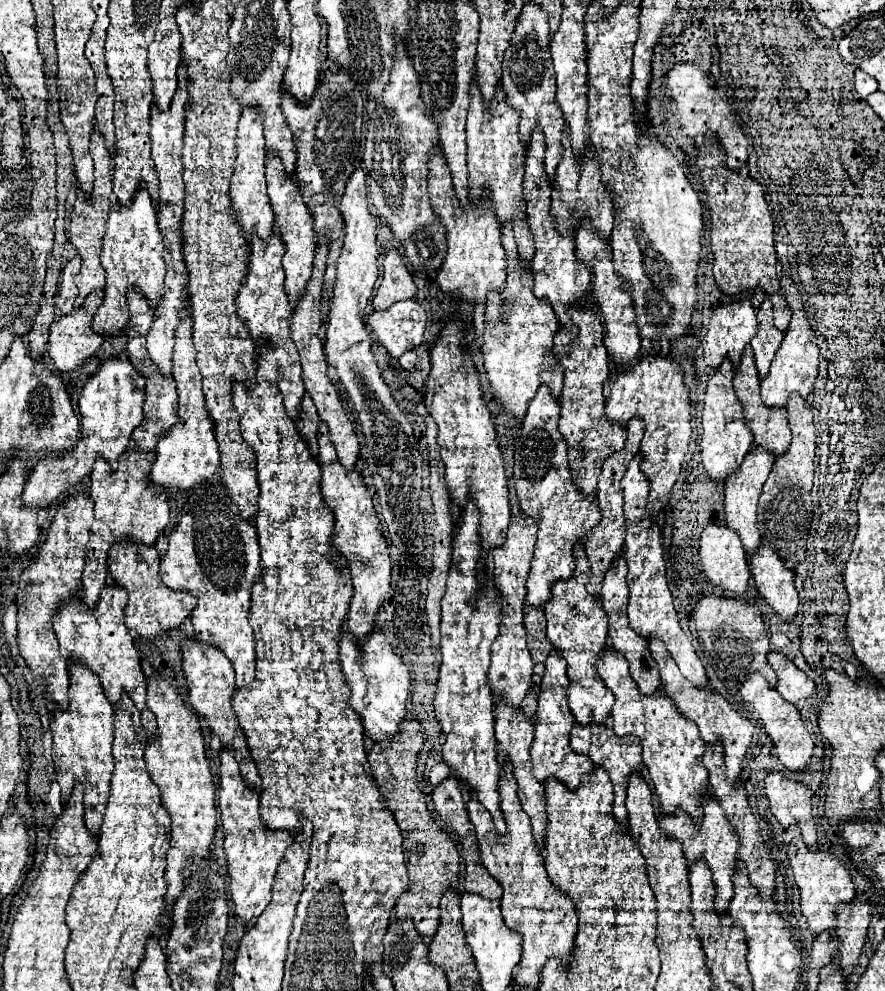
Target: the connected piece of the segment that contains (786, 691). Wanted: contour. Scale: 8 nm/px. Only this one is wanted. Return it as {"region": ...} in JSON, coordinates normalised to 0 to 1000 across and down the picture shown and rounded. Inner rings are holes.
{"region":[[[870,658],[868,660],[868,670],[879,680],[877,696],[884,700],[886,706],[890,706],[895,710],[904,710],[904,706],[920,700],[918,684],[913,684],[906,676],[902,676],[886,660]]]}

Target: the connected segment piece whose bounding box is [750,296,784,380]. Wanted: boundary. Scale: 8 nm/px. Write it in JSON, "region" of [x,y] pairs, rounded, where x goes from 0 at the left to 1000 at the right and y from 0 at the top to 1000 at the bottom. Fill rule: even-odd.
{"region":[[[866,299],[856,311],[856,335],[847,345],[850,353],[852,353],[854,369],[859,375],[859,383],[863,383],[868,379],[870,365],[872,365],[875,357],[879,355],[884,341],[886,341],[886,335],[881,335],[872,323],[872,303],[870,303],[870,299]]]}

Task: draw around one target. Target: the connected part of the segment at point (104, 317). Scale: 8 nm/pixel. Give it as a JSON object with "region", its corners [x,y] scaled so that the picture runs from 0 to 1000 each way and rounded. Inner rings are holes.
{"region":[[[158,186],[156,196],[149,200],[149,206],[147,208],[129,206],[120,222],[118,248],[113,256],[115,268],[120,272],[120,291],[118,291],[118,303],[106,317],[104,331],[108,335],[133,337],[145,327],[142,295],[149,289],[156,289],[165,297],[169,311],[174,311],[181,305],[185,297],[185,276],[188,276],[188,266],[183,262],[183,256],[185,256],[185,246],[176,224],[176,212],[172,208],[172,200],[165,192],[165,186]]]}

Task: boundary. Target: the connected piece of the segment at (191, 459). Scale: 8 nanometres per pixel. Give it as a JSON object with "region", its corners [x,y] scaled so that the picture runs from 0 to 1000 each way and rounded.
{"region":[[[208,305],[203,311],[203,327],[199,329],[199,347],[197,347],[197,371],[194,379],[201,392],[201,428],[190,434],[176,450],[176,466],[172,470],[172,486],[185,494],[212,494],[228,486],[228,482],[240,482],[249,468],[246,446],[242,440],[242,426],[231,410],[228,400],[228,379],[221,369],[221,353],[217,347],[217,313],[215,305]]]}

